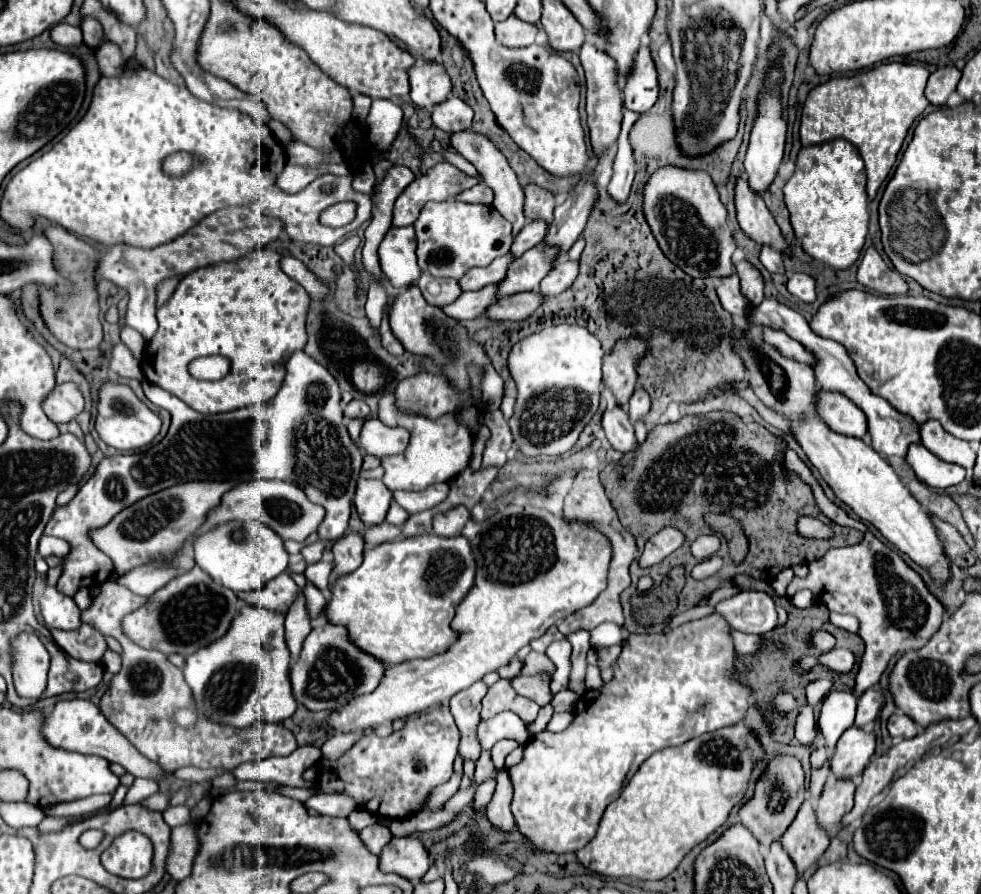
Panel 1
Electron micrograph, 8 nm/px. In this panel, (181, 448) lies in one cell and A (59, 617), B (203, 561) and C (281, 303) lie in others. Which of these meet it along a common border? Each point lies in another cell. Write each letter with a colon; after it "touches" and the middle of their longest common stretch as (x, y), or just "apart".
A: touches (62, 592)
B: apart
C: touches (195, 410)

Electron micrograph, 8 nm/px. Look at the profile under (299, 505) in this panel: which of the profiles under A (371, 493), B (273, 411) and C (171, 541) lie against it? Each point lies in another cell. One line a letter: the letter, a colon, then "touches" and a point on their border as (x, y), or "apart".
A: apart
B: touches (303, 493)
C: touches (211, 509)

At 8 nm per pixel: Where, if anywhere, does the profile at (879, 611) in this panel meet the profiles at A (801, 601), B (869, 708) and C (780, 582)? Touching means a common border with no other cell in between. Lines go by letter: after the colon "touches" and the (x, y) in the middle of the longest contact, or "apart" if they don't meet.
A: touches (807, 589)
B: touches (866, 689)
C: touches (787, 585)

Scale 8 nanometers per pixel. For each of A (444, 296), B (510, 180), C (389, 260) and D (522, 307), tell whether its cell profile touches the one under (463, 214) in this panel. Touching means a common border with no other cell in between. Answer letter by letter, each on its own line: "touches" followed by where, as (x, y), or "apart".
A: touches (439, 276)
B: touches (504, 218)
C: touches (416, 248)
D: apart

